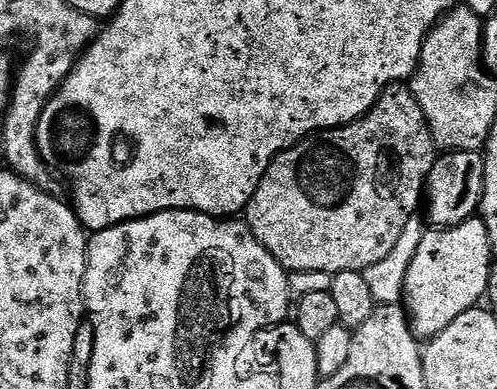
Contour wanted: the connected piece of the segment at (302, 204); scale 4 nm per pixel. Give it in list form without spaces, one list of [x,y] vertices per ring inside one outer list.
[[[391,83],[385,88],[385,92],[377,98],[377,104],[371,108],[363,117],[355,121],[345,123],[341,127],[329,127],[326,131],[318,131],[307,139],[288,147],[283,153],[279,153],[271,161],[267,173],[259,181],[259,189],[251,197],[251,201],[243,212],[243,222],[251,229],[251,233],[279,261],[289,273],[327,273],[330,276],[339,273],[351,273],[352,271],[365,272],[371,265],[378,265],[395,245],[403,234],[403,229],[418,214],[423,203],[425,193],[425,182],[435,165],[439,148],[431,137],[431,129],[427,125],[427,117],[423,117],[423,109],[419,109],[419,101],[415,101],[415,93],[405,83]]]

